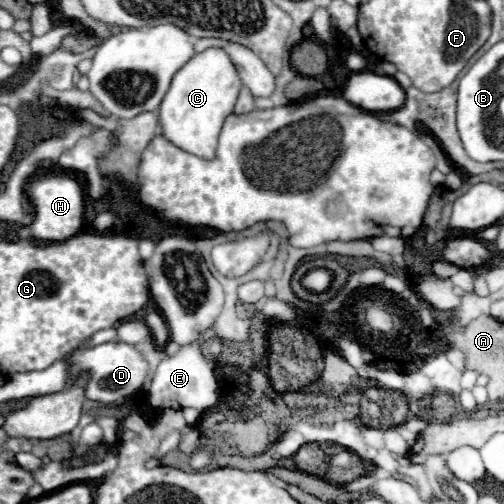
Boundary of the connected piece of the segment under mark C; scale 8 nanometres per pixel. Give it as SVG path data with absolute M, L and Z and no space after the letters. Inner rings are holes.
M208 48L200 54L194 54L188 64L174 74L172 84L160 104L158 120L162 126L162 136L184 152L212 160L216 156L222 124L226 116L232 114L238 92L238 72L222 48Z

